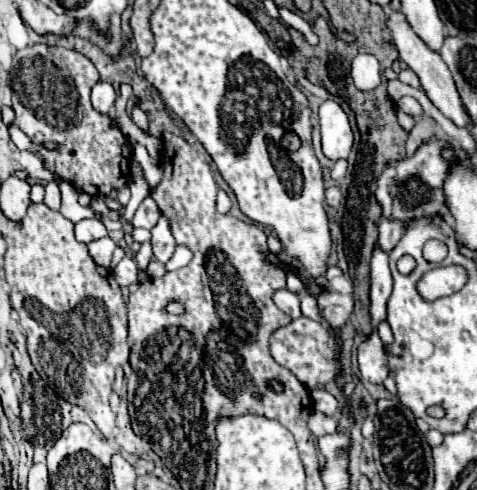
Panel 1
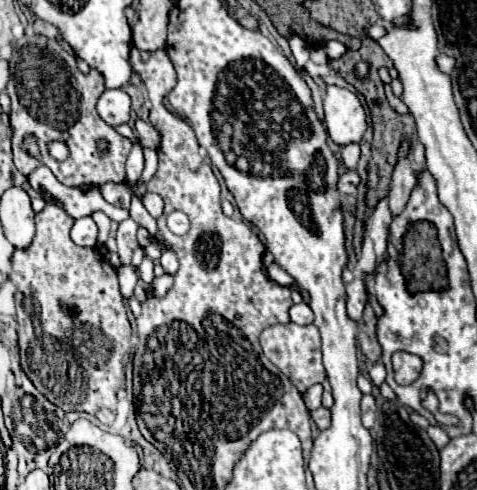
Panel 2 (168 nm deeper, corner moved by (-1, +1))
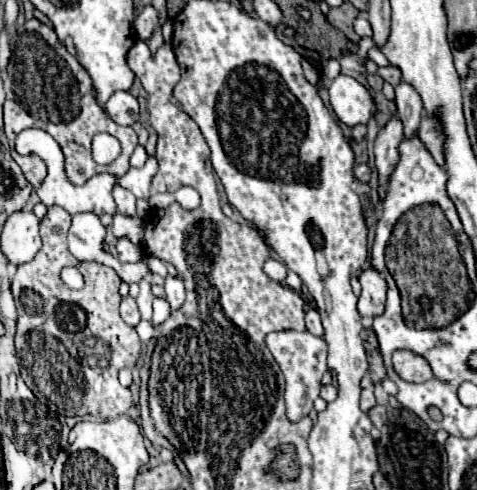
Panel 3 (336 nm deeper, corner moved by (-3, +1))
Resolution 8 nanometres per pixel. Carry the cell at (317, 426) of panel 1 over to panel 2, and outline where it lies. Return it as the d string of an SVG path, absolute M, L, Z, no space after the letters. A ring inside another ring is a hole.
M323 406L317 408L317 410L313 410L313 412L311 412L311 418L313 418L313 422L317 424L319 430L331 426L331 412L329 412L327 408L323 408Z

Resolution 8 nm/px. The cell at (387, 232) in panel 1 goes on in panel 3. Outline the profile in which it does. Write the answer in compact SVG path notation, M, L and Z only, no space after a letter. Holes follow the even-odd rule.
M399 80L399 84L395 86L395 104L397 104L397 114L405 126L405 134L407 136L415 134L423 116L423 104L421 96L409 82Z

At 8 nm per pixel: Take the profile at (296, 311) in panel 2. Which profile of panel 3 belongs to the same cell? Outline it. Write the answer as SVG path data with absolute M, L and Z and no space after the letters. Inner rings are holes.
M309 310L305 314L305 324L307 324L307 330L315 336L323 336L323 326L321 326L321 318L319 318L319 312L315 310Z

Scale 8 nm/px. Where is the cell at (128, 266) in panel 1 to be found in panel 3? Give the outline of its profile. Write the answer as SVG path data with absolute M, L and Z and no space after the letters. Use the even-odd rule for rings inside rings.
M125 238L118 239L117 254L121 262L137 262L137 260L143 256L141 248L135 246L135 244L131 244L131 242L125 240Z

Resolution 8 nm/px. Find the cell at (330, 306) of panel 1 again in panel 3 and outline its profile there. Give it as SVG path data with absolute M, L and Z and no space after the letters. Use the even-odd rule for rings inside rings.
M367 268L361 272L359 282L363 286L363 292L359 296L359 314L371 318L379 316L385 310L385 296L387 296L385 280L377 270Z

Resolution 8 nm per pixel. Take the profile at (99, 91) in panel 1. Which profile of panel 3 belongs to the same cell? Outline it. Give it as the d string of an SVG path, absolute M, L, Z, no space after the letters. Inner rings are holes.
M115 92L105 104L105 110L121 126L131 126L139 118L139 102L129 92Z

